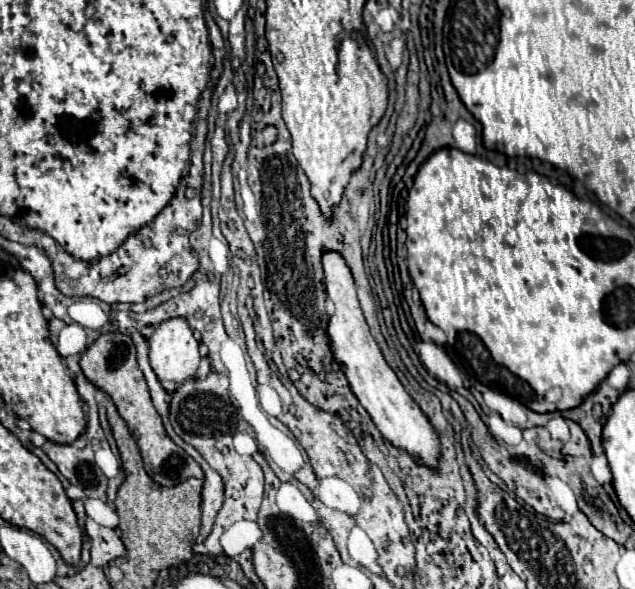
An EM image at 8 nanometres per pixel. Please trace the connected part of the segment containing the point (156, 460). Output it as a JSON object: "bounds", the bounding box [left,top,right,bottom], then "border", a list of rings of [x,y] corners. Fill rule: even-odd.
{"bounds":[79,333,203,487],"border":[[[115,333],[99,335],[97,341],[85,349],[85,353],[81,355],[79,365],[83,369],[83,375],[97,389],[105,391],[113,399],[121,419],[127,423],[129,431],[135,435],[135,441],[137,441],[137,445],[141,449],[141,457],[143,457],[143,463],[145,463],[145,471],[155,483],[171,487],[171,485],[183,483],[189,477],[203,479],[201,467],[181,447],[177,447],[167,437],[165,427],[161,423],[161,417],[159,417],[159,413],[155,411],[155,407],[151,403],[145,377],[143,377],[141,369],[137,367],[135,345],[133,345],[129,335],[119,333],[119,351],[117,351],[117,335]]]}

